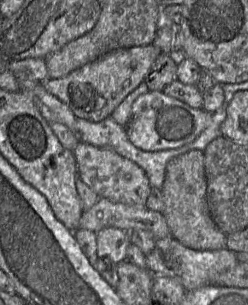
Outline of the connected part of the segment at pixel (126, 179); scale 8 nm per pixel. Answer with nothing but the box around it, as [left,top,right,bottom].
[74,140,151,206]

